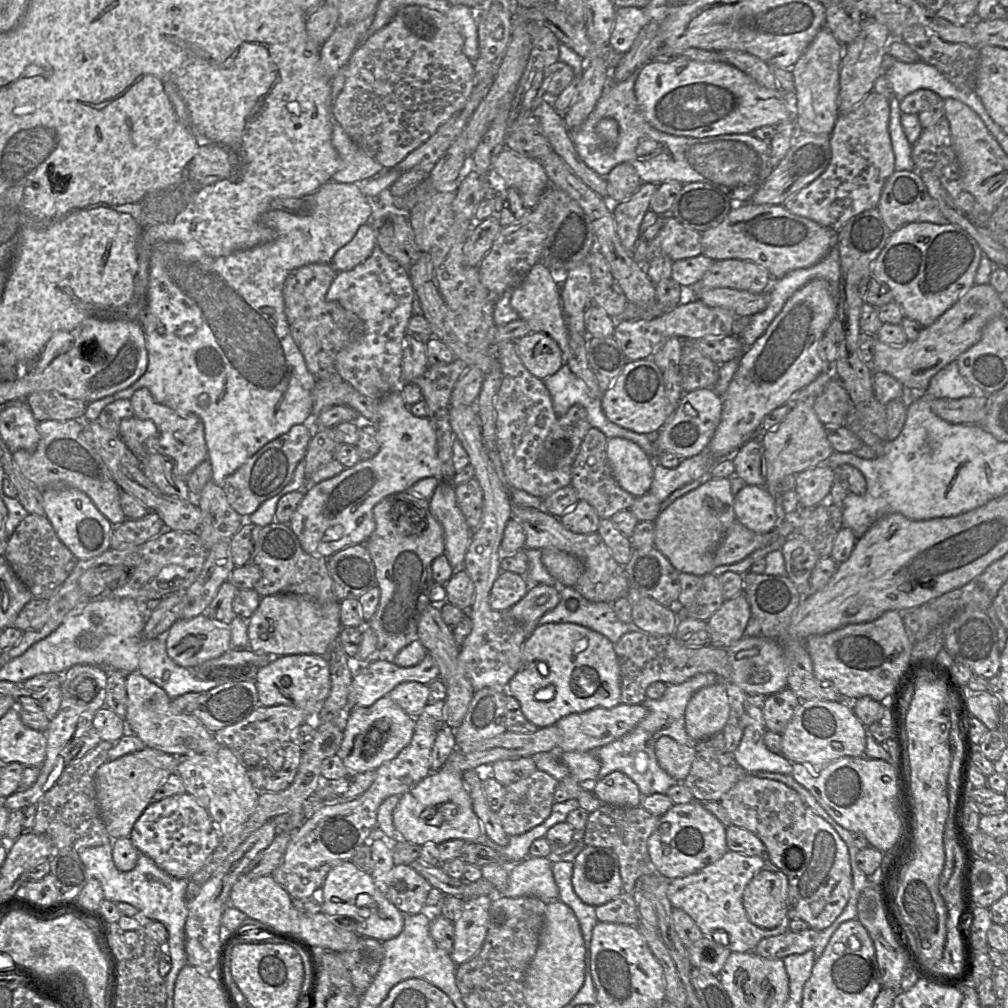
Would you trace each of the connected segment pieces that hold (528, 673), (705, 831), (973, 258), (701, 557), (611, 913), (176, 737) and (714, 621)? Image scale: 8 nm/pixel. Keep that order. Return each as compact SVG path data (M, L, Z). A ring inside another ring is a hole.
M546 623L538 625L535 630L526 637L522 645L521 664L515 675L508 683L507 692L518 700L524 716L538 728L556 725L559 719L571 713L580 713L596 707L615 707L621 703L621 678L614 643L599 632L575 623Z
M701 802L675 804L660 817L647 847L651 864L663 876L671 880L683 878L716 862L728 851L726 827Z
M913 222L892 232L878 257L871 263L870 276L888 285L904 317L919 322L923 327L934 323L952 307L973 285L983 252L977 242L956 224L937 225Z
M707 476L699 487L679 497L659 513L654 521L654 546L679 573L702 577L714 569L714 552L735 521L730 478Z
M622 892L611 901L596 907L598 922L619 923L636 926L640 921L636 899Z
M138 671L125 674L128 696L125 717L127 731L137 735L147 747L176 757L198 755L200 753L216 753L219 750L222 744L216 735L210 732L197 718L192 714L173 712L171 707L172 699L162 688ZM185 738L197 740L197 748L194 751L186 748L184 745Z
M744 592L725 600L707 620L710 645L727 649L739 641L744 637L750 618L751 610Z

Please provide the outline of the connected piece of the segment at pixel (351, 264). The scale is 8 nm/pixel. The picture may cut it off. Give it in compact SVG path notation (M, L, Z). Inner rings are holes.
M369 224L357 230L352 240L340 248L330 262L335 271L349 271L364 262L376 247L375 235Z

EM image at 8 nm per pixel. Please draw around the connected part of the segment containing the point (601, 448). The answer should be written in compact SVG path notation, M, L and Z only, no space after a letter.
M590 428L571 466L571 485L576 489L579 499L587 501L595 508L600 518L611 518L615 513L632 506L635 496L625 491L613 476L606 452L607 437L598 429Z

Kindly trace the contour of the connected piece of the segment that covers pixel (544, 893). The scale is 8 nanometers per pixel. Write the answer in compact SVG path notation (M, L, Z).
M528 856L523 861L510 866L508 875L507 888L499 893L493 891L490 896L491 901L496 897L520 897L520 896L535 896L541 899L544 903L559 899L559 889L554 880L552 872L552 860L549 857L531 857Z

